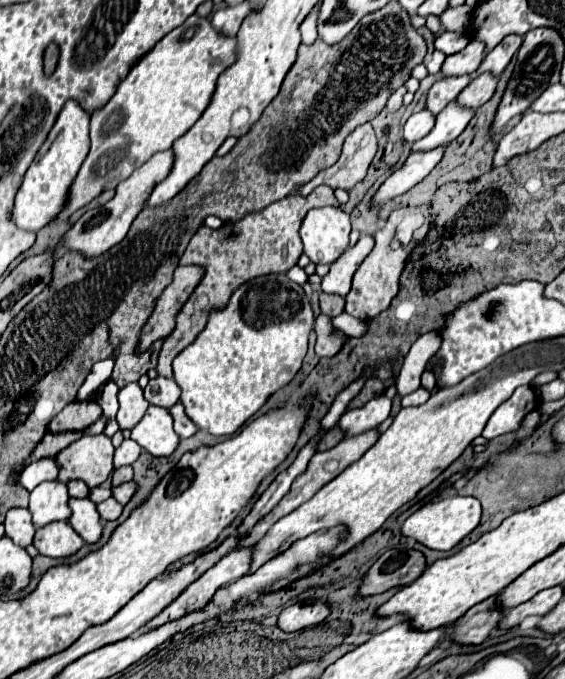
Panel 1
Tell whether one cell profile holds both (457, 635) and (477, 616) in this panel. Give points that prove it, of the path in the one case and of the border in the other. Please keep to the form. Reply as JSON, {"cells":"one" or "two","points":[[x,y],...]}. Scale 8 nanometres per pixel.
{"cells":"one","points":[[467,626]]}

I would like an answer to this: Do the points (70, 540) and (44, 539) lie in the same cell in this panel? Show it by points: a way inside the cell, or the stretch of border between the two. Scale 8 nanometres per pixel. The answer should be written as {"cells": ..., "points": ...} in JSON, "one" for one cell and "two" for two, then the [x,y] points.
{"cells":"one","points":[[51,545]]}

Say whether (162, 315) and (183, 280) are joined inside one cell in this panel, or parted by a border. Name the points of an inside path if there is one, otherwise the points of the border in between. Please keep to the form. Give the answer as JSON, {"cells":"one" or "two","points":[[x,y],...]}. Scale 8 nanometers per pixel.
{"cells":"one","points":[[172,299]]}

